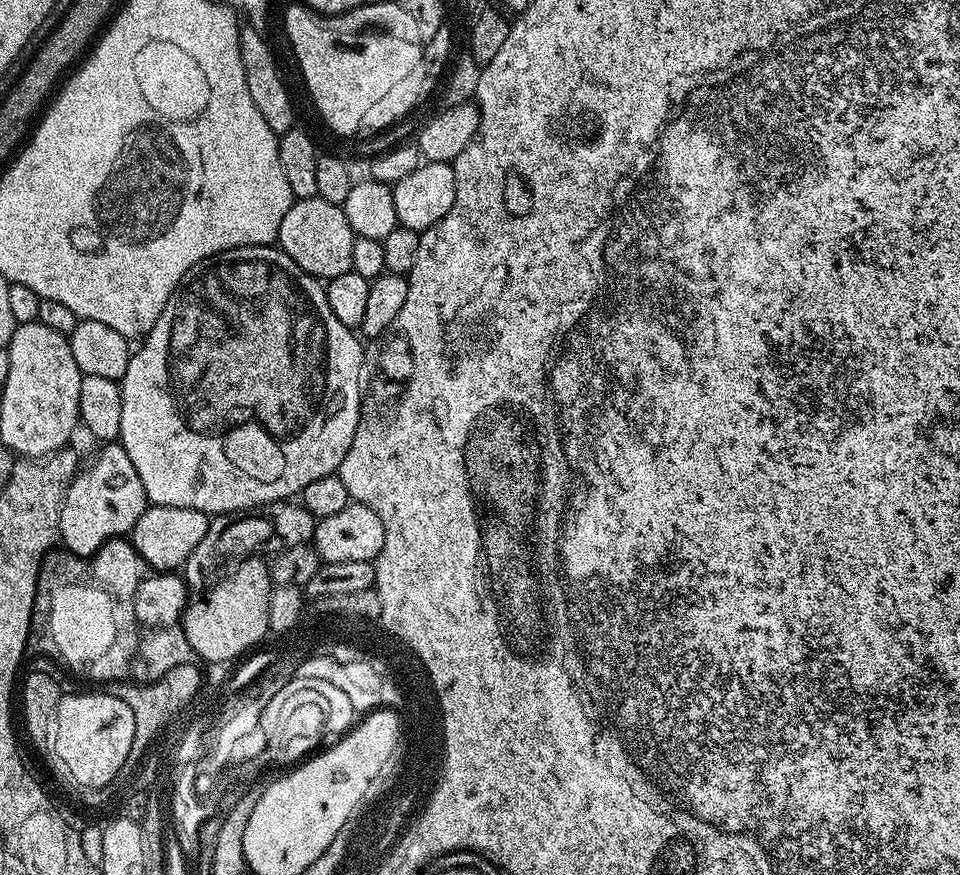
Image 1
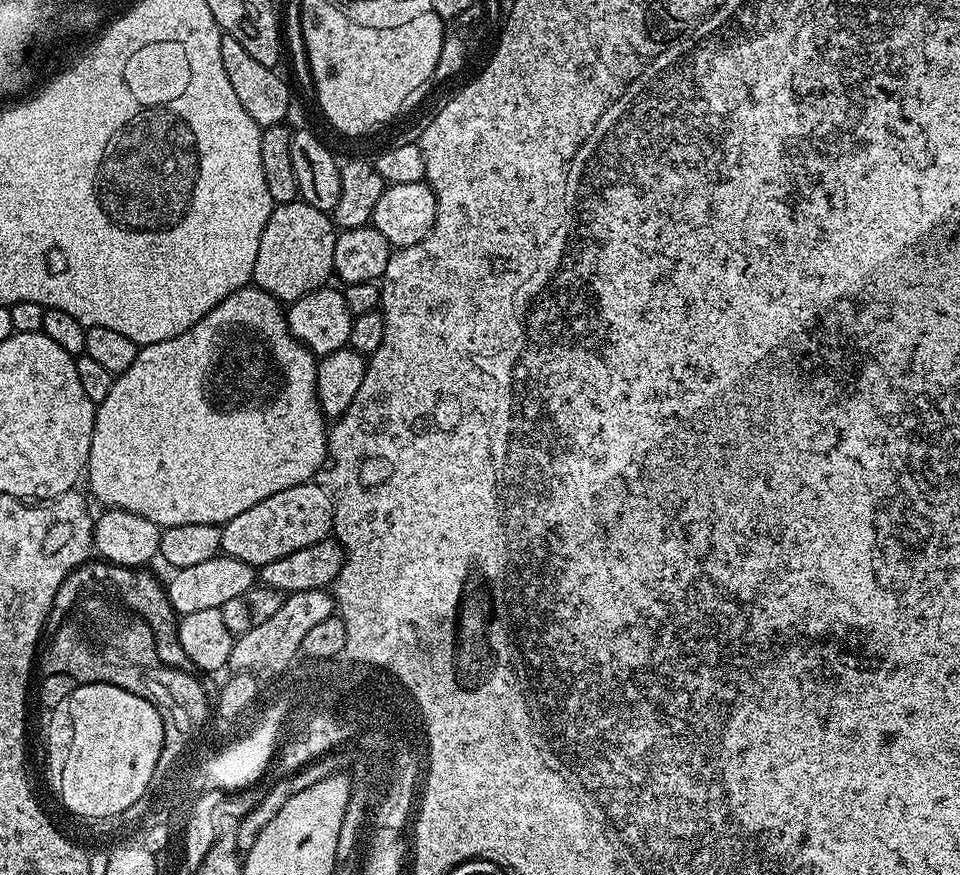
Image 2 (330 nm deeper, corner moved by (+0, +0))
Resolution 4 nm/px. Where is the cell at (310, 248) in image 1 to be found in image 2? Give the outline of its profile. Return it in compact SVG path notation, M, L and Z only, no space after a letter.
M299 198L289 204L275 205L262 230L262 242L258 242L252 284L281 302L297 300L325 287L333 275L337 235L338 229L329 213L305 204Z

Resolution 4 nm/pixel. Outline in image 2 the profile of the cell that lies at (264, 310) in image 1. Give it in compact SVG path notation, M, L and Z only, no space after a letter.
M255 286L234 290L222 302L218 302L218 306L210 309L194 326L190 326L190 330L186 330L174 338L166 338L162 342L143 345L137 351L132 365L125 372L119 373L113 379L110 394L106 394L104 401L96 405L96 421L94 422L94 430L92 431L90 458L88 459L88 467L86 469L86 484L88 480L89 488L87 488L87 491L89 493L92 491L104 503L104 506L130 510L134 514L142 514L142 518L150 518L150 522L154 522L163 530L170 526L190 526L191 524L215 524L223 526L230 522L230 518L238 518L238 514L242 514L242 510L250 510L250 506L258 506L258 502L262 502L262 498L270 498L270 494L278 494L278 490L290 490L290 486L309 483L325 467L328 454L328 433L330 431L329 425L326 423L324 411L321 410L320 403L316 397L316 362L317 357L292 337L292 332L288 329L288 318L281 301L275 300L270 294L266 294L266 290Z

